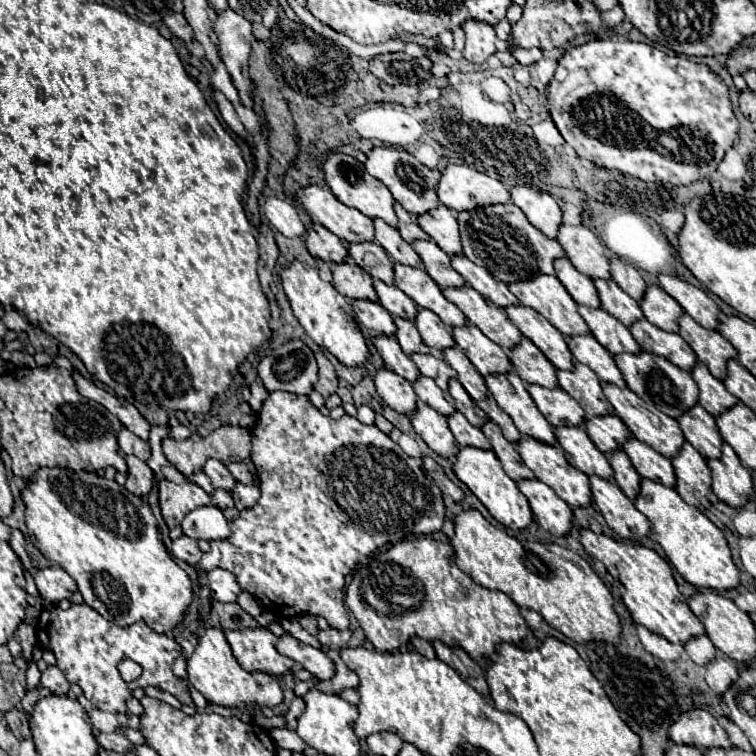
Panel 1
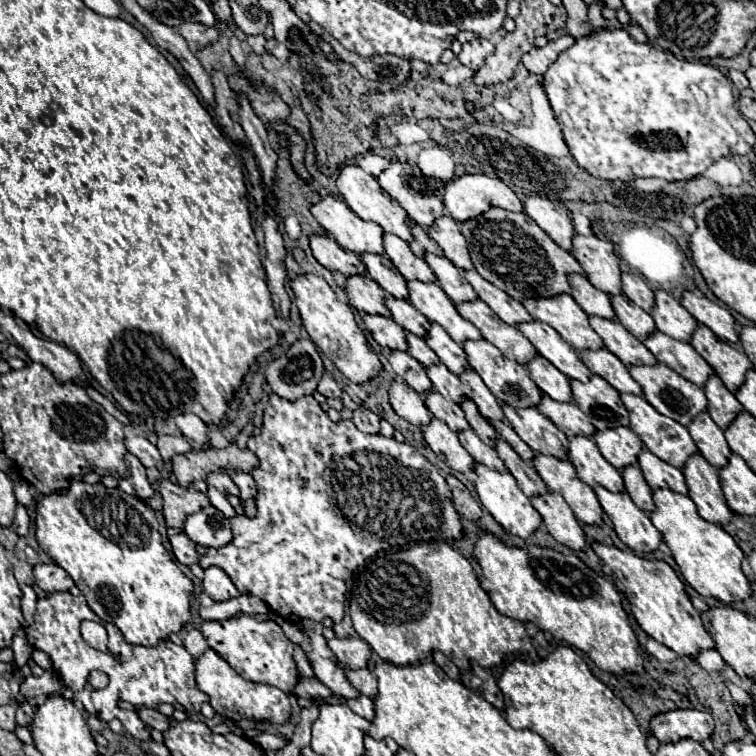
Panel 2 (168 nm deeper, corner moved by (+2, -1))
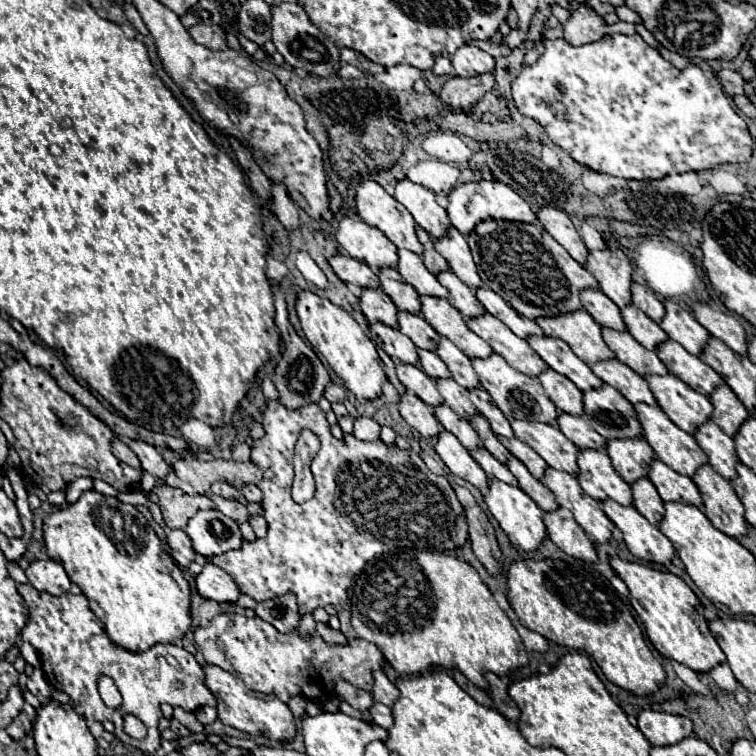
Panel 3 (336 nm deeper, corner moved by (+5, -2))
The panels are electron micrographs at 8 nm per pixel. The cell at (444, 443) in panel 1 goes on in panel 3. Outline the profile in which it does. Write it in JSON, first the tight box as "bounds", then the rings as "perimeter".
{"bounds":[435,431,489,489],"perimeter":[[[441,431],[437,435],[435,451],[443,459],[443,463],[449,467],[449,471],[453,475],[473,483],[477,489],[487,487],[489,479],[487,479],[485,471],[475,463],[475,459],[469,455],[469,451],[465,447],[461,447],[461,443],[457,441],[457,437],[453,433]]]}

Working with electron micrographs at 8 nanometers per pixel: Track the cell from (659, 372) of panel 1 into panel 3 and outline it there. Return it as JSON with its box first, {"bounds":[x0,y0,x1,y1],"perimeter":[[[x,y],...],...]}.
{"bounds":[645,373,713,435],"perimeter":[[[671,373],[645,375],[645,381],[649,383],[649,389],[657,399],[657,405],[683,431],[693,435],[695,429],[711,417],[713,405],[709,403],[709,399],[691,389],[679,377]]]}

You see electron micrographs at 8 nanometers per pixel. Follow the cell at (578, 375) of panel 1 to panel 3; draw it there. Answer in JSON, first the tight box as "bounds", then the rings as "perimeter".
{"bounds":[583,383,641,441],"perimeter":[[[607,383],[583,393],[583,411],[591,427],[607,441],[641,437],[641,425],[633,405]]]}

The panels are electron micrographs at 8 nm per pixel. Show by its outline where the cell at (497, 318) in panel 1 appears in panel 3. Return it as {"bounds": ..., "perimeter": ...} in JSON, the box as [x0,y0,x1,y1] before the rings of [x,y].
{"bounds":[465,313,547,377],"perimeter":[[[485,313],[477,319],[465,319],[467,327],[485,339],[491,349],[501,355],[513,369],[537,377],[541,371],[547,369],[547,363],[529,347],[529,343],[517,337],[507,325],[503,325],[497,317]]]}

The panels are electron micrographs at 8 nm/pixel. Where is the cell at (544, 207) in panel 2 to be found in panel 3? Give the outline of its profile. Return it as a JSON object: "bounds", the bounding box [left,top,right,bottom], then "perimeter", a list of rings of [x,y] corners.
{"bounds":[537,207,587,263],"perimeter":[[[541,207],[537,211],[537,219],[539,223],[547,229],[547,233],[561,245],[565,247],[565,251],[577,261],[577,263],[585,263],[587,259],[587,247],[583,245],[581,237],[575,231],[573,221],[569,219],[569,215],[561,209],[555,207]]]}

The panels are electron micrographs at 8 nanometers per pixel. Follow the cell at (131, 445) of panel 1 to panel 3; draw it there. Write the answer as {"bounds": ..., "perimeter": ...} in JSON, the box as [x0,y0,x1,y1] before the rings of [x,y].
{"bounds":[123,439,167,479],"perimeter":[[[123,439],[123,443],[139,457],[143,471],[147,471],[159,479],[163,479],[167,475],[167,463],[163,461],[161,453],[153,445],[149,445],[145,441],[135,441],[135,439]]]}

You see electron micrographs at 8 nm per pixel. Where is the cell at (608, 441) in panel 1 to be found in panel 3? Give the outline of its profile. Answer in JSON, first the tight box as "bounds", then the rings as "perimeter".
{"bounds":[605,437,653,483],"perimeter":[[[643,437],[637,439],[611,439],[605,447],[615,471],[627,481],[633,483],[647,475],[649,463],[653,461],[653,449]]]}

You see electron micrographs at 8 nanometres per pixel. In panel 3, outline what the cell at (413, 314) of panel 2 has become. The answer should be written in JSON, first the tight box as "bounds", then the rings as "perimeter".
{"bounds":[397,311,439,351],"perimeter":[[[397,311],[397,319],[399,319],[399,331],[407,335],[419,349],[429,349],[429,351],[437,349],[439,333],[421,315]]]}

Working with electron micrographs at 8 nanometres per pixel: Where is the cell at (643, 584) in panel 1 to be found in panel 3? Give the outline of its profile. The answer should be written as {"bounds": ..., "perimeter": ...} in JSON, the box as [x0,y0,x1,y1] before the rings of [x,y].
{"bounds":[609,557,725,673],"perimeter":[[[619,557],[609,559],[609,563],[613,571],[625,581],[630,593],[630,604],[643,621],[649,641],[661,655],[675,659],[699,673],[705,673],[717,663],[725,661],[725,653],[717,645],[705,617],[699,611],[701,603],[697,595],[685,585],[683,579],[667,571],[657,571],[643,563],[623,561]]]}

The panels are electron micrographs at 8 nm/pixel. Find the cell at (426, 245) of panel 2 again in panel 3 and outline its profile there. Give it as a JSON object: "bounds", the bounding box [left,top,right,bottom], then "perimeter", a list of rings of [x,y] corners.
{"bounds":[423,241,449,273],"perimeter":[[[429,241],[429,243],[425,243],[425,251],[423,251],[423,263],[425,263],[425,267],[429,269],[429,271],[433,271],[433,273],[439,273],[439,271],[443,271],[443,269],[447,269],[449,265],[447,265],[447,261],[435,251],[435,247],[433,247],[433,243]]]}

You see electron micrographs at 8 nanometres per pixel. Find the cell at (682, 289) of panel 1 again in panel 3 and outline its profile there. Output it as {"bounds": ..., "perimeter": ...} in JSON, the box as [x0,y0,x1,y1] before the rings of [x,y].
{"bounds":[691,303,747,355],"perimeter":[[[693,303],[691,305],[695,319],[717,339],[721,339],[729,349],[733,349],[739,355],[747,353],[747,339],[745,339],[745,329],[741,323],[723,311],[713,311],[707,303]]]}

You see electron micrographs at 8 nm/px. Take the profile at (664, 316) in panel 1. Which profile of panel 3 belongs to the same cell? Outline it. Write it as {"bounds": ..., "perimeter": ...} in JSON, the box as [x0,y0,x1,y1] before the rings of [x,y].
{"bounds":[659,299,709,355],"perimeter":[[[665,299],[665,317],[659,327],[667,333],[669,339],[683,345],[691,355],[699,355],[709,339],[709,331],[697,323],[697,319],[687,313],[679,303]]]}

